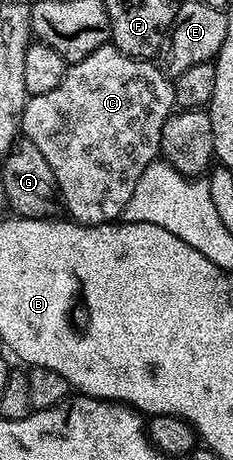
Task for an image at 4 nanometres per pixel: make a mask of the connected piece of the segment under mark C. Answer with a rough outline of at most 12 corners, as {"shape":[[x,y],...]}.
{"shape":[[114,45],[30,96],[21,131],[77,223],[122,216],[175,84]]}

